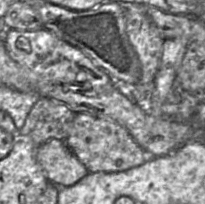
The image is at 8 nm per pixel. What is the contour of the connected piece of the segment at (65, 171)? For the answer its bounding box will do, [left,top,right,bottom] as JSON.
[36,139,88,187]

